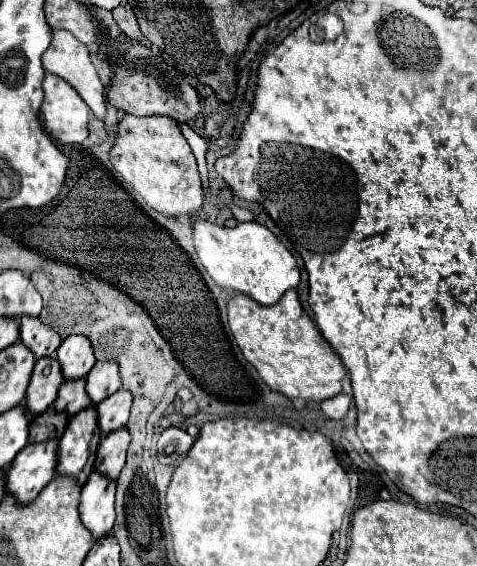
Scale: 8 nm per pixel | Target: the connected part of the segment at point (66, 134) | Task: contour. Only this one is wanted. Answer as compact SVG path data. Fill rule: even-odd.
M45 72L43 90L45 90L45 100L43 100L41 112L43 112L45 130L49 132L49 136L53 136L63 144L81 144L87 138L87 124L89 124L89 108L83 102L83 98L69 82L61 80L51 72Z

